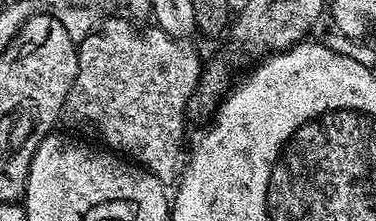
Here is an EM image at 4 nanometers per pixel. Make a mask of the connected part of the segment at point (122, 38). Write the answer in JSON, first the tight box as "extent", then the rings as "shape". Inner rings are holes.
{"extent":[60,17,203,184],"shape":[[[128,17],[125,18],[105,18],[96,23],[90,30],[88,36],[82,40],[77,47],[77,75],[71,84],[71,92],[65,98],[65,103],[61,109],[60,121],[66,122],[69,126],[78,126],[84,137],[89,140],[96,140],[102,147],[116,152],[126,159],[132,160],[136,165],[146,169],[161,182],[166,184],[172,183],[179,174],[179,162],[177,166],[177,157],[181,154],[181,137],[185,134],[185,114],[189,110],[189,100],[197,90],[197,84],[201,80],[203,61],[193,50],[188,50],[186,43],[179,38],[172,38],[163,32],[156,24],[150,25],[150,30],[136,30],[132,26],[134,23]]]}

